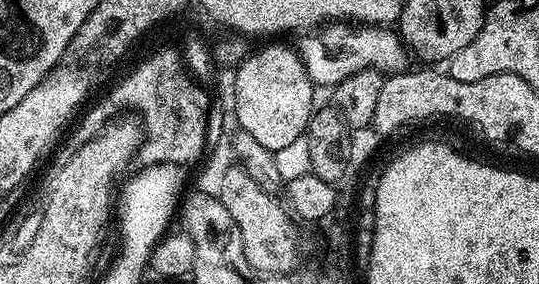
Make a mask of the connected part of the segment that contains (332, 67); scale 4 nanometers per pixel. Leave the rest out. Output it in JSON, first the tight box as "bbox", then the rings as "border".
{"bbox":[295,21,407,88],"border":[[[330,21],[302,34],[298,39],[301,40],[295,43],[295,50],[301,56],[309,78],[318,88],[336,88],[338,83],[357,71],[372,69],[382,73],[401,73],[407,67],[406,44],[389,25],[354,25],[349,21]]]}

